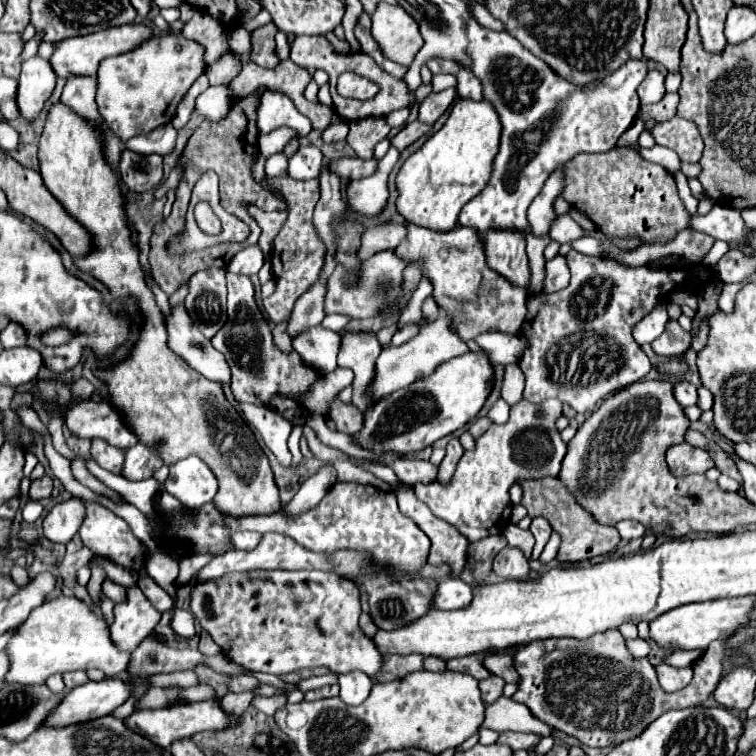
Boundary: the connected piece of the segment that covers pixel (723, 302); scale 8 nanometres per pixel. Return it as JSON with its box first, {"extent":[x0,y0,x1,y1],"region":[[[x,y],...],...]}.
{"extent":[719,283,745,313],"region":[[[735,283],[735,285],[725,285],[725,287],[723,287],[723,293],[721,293],[721,297],[719,297],[719,307],[721,307],[721,311],[729,313],[731,309],[735,309],[735,295],[737,295],[739,287],[743,287],[743,285],[745,285],[745,283]]]}

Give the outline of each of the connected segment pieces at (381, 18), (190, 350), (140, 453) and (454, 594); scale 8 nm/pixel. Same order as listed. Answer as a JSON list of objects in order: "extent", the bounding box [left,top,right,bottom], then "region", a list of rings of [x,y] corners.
[{"extent":[371,3,423,65],"region":[[[379,3],[371,21],[371,35],[383,55],[399,65],[409,65],[423,47],[423,37],[415,19],[399,5]]]},{"extent":[165,307,231,383],"region":[[[173,307],[171,317],[165,317],[169,347],[183,357],[183,361],[199,371],[203,377],[219,383],[229,383],[231,371],[225,357],[211,347],[209,339],[205,339],[195,327],[193,319],[187,315],[185,307]]]},{"extent":[123,443,163,481],"region":[[[137,443],[135,447],[127,449],[127,457],[123,463],[123,477],[131,481],[149,479],[161,465],[163,465],[163,459],[159,457],[159,445],[149,447],[149,445]]]},{"extent":[433,579,473,609],"region":[[[443,579],[443,583],[439,583],[433,605],[435,609],[463,609],[467,607],[467,603],[471,603],[471,595],[473,589],[463,583],[461,579]]]}]

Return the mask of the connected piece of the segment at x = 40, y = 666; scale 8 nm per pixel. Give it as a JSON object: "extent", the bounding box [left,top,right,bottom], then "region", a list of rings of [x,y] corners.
{"extent":[5,595,131,685],"region":[[[67,595],[45,599],[45,603],[35,607],[35,611],[31,611],[31,615],[13,631],[5,651],[11,659],[5,683],[23,685],[45,683],[49,675],[77,669],[87,671],[91,667],[105,671],[105,675],[117,675],[127,669],[131,659],[129,653],[121,653],[113,647],[103,617],[83,601]]]}

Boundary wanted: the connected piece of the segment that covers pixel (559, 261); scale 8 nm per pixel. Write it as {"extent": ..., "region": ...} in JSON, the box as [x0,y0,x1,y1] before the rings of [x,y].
{"extent":[543,255,571,293],"region":[[[557,255],[555,259],[545,263],[545,279],[543,279],[543,291],[547,293],[555,293],[567,287],[567,283],[571,281],[571,273],[569,267],[565,263],[565,257]]]}

